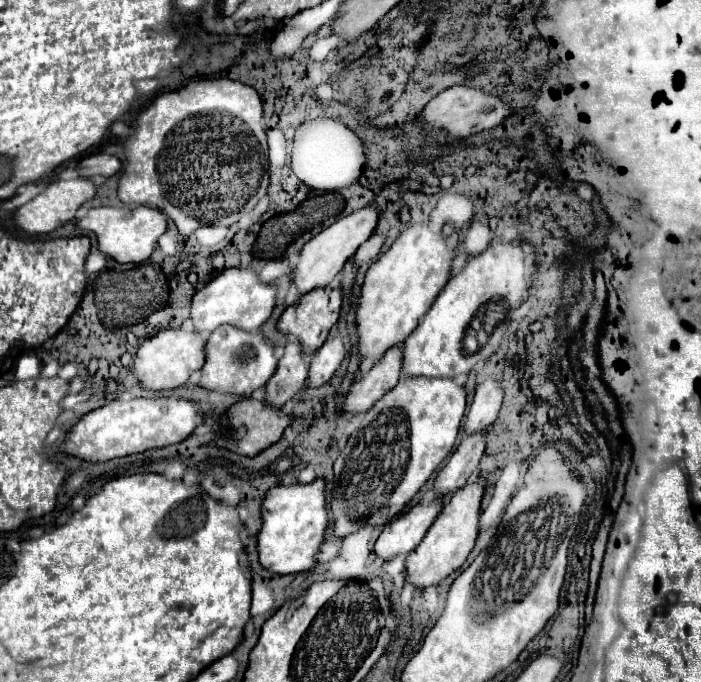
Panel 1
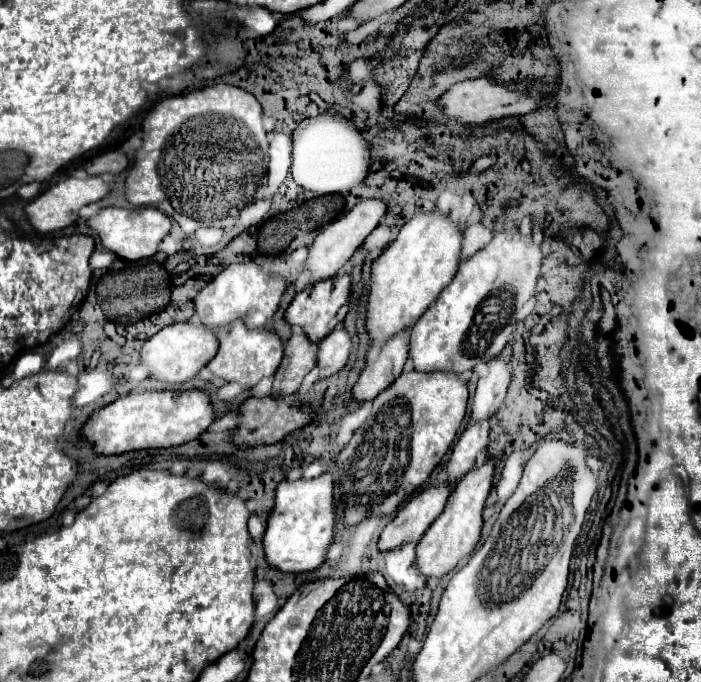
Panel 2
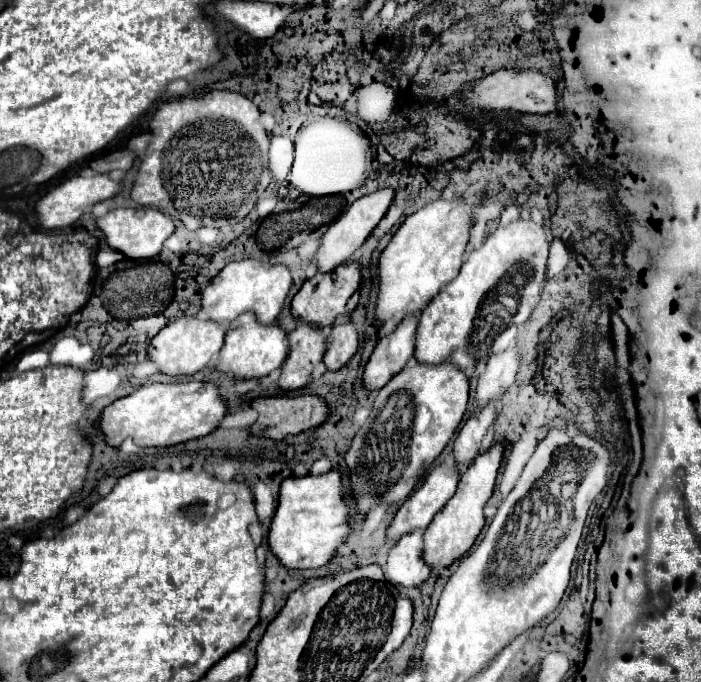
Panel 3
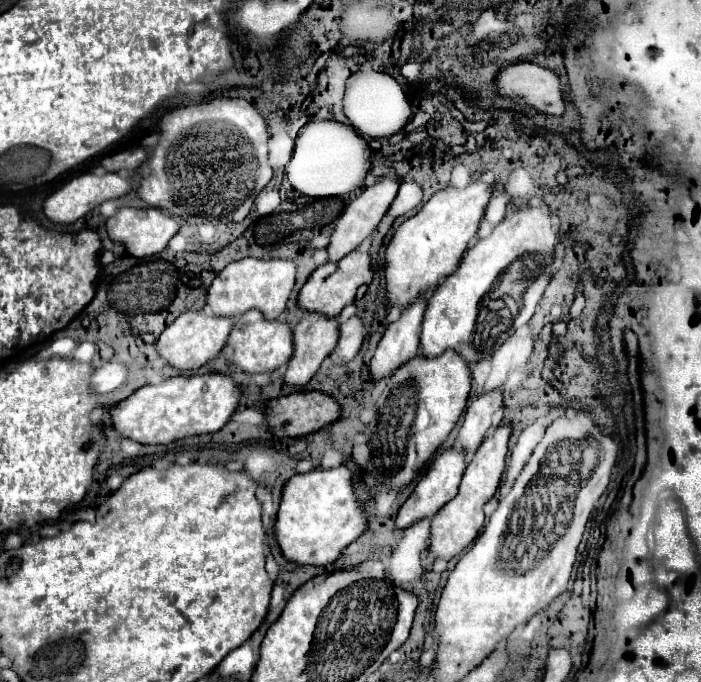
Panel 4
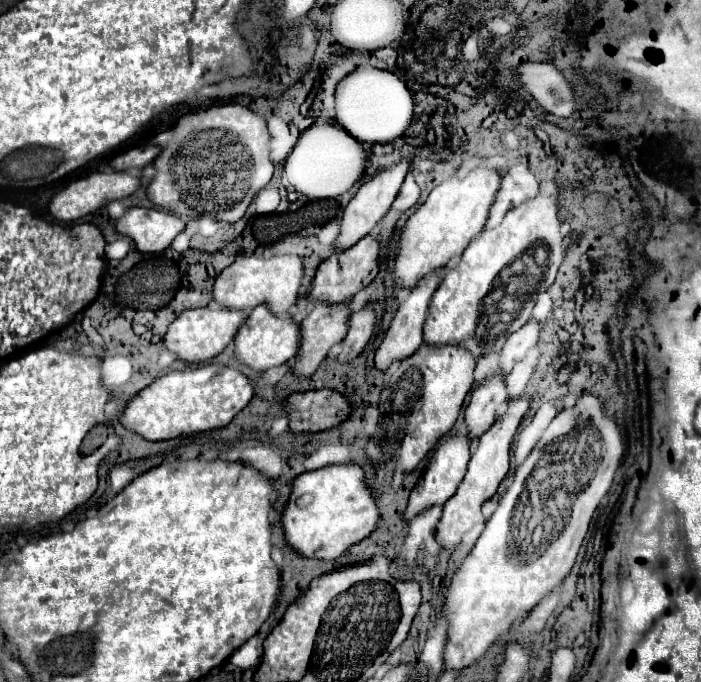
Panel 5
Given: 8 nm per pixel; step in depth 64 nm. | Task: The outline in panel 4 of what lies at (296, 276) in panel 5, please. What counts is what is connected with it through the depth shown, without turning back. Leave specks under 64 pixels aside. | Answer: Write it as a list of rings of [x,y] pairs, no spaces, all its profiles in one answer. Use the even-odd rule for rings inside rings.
[[[242,258],[238,262],[228,264],[218,276],[212,280],[206,304],[201,309],[213,316],[240,316],[250,308],[256,308],[268,320],[276,320],[286,310],[286,302],[296,282],[296,266],[290,260],[258,260],[258,258]]]

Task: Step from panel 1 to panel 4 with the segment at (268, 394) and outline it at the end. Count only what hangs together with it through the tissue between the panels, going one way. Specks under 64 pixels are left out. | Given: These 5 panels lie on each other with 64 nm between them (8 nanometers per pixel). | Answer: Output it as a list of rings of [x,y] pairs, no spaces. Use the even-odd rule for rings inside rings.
[[[308,314],[294,328],[294,354],[284,374],[284,384],[304,386],[318,372],[322,360],[332,352],[338,338],[338,320]]]

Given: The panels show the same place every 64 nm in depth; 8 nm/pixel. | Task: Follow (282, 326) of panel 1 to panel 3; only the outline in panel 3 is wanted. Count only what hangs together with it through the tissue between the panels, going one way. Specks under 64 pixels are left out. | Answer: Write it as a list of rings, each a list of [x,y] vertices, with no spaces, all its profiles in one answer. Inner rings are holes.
[[[358,262],[352,264],[342,264],[338,266],[334,272],[328,274],[316,274],[314,278],[310,278],[308,282],[304,282],[304,286],[298,290],[298,294],[292,300],[290,312],[294,318],[308,322],[310,326],[332,326],[334,320],[344,312],[346,302],[354,296],[354,292],[360,286],[360,270],[358,270]]]

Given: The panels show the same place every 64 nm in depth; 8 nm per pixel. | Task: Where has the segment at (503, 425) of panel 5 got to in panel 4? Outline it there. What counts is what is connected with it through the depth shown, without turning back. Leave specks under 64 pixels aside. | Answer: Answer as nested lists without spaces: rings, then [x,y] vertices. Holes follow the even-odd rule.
[[[510,424],[498,426],[494,436],[490,440],[486,440],[476,454],[472,456],[472,460],[468,460],[466,472],[462,476],[462,484],[458,494],[434,516],[432,520],[432,528],[430,528],[430,554],[434,558],[442,558],[442,560],[452,560],[454,556],[458,556],[460,552],[464,552],[464,548],[468,544],[474,542],[474,538],[478,536],[480,528],[484,526],[484,512],[482,506],[494,496],[500,476],[504,472],[504,464],[506,464],[506,452],[508,452],[508,438],[510,438]]]

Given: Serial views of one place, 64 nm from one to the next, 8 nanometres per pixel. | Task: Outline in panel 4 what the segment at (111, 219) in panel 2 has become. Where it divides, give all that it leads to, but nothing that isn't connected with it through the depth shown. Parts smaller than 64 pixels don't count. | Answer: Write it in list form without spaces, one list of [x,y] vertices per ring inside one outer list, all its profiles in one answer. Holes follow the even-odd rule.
[[[120,208],[114,216],[110,216],[106,222],[106,232],[112,238],[112,242],[120,244],[126,248],[126,252],[134,258],[150,258],[160,254],[168,240],[178,232],[178,222],[168,216],[166,212],[158,210],[158,208]]]

